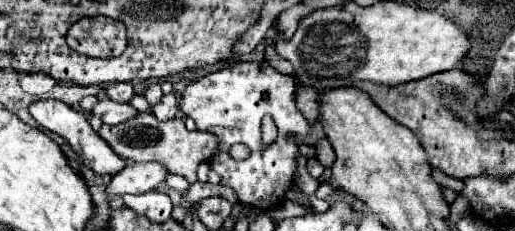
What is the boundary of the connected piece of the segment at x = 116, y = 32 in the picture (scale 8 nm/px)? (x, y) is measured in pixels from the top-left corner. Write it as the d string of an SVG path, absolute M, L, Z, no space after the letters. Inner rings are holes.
M104 16L84 18L68 30L66 40L70 48L80 50L80 54L92 58L108 58L126 50L126 28L122 22ZM98 22L102 28L96 30Z

